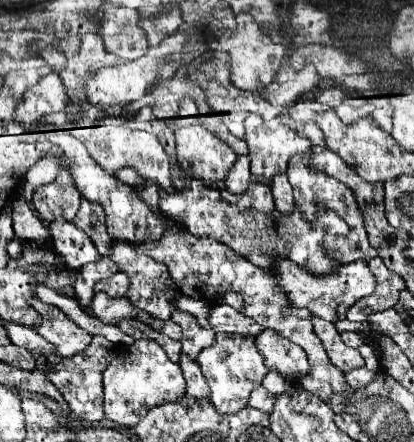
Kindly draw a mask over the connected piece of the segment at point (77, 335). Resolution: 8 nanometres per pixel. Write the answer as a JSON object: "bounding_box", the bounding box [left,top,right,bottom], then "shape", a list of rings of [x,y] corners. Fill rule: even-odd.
{"bounding_box":[30,299,92,357],"shape":[[[32,299],[30,305],[40,313],[42,323],[36,325],[38,333],[56,347],[56,355],[60,357],[72,357],[80,351],[84,351],[90,341],[92,335],[86,333],[84,329],[80,329],[76,323],[72,323],[60,309],[42,303],[40,299]]]}

